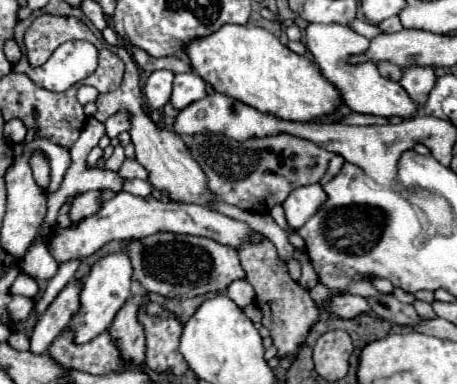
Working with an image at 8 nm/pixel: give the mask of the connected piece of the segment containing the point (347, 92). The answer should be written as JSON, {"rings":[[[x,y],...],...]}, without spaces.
{"rings":[[[311,23],[305,31],[305,39],[307,39],[307,49],[313,53],[321,73],[339,89],[339,95],[343,99],[343,103],[357,113],[363,115],[379,115],[379,117],[403,117],[409,119],[419,111],[419,105],[405,93],[405,89],[389,79],[383,79],[377,71],[377,65],[373,63],[365,63],[365,65],[349,65],[347,59],[351,55],[363,53],[369,47],[369,39],[357,35],[353,29],[345,27],[345,25],[319,25],[319,23]]]}

